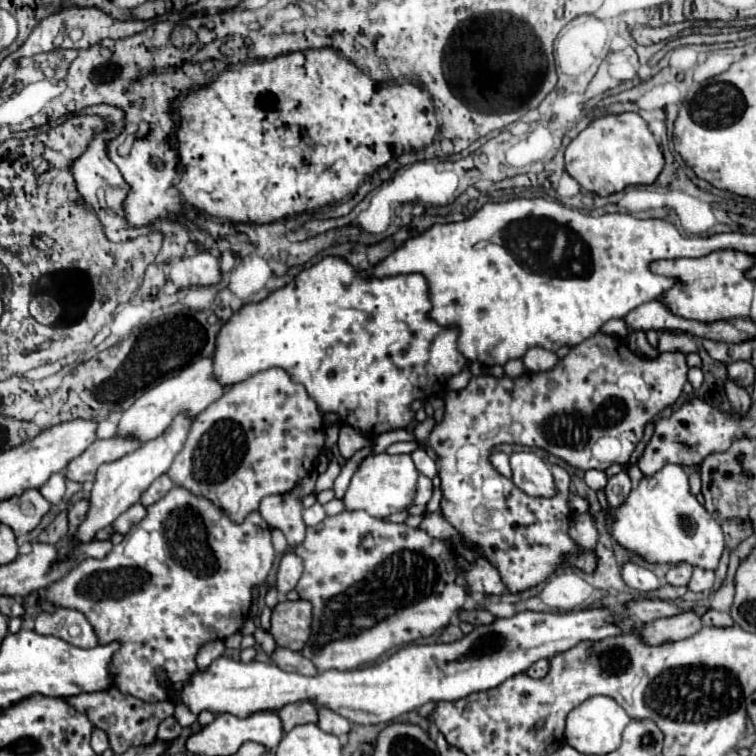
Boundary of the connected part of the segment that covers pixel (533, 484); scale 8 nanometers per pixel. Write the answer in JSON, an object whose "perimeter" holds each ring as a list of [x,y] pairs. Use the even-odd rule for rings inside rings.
{"perimeter":[[[533,452],[511,454],[513,484],[529,496],[551,498],[557,494],[557,486],[547,464]]]}

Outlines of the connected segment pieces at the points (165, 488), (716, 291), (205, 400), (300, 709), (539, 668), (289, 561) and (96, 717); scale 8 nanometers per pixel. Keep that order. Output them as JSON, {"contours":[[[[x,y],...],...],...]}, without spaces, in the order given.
{"contours":[[[[163,474],[163,476],[159,476],[143,494],[141,494],[141,504],[143,506],[151,506],[153,502],[157,502],[159,498],[163,498],[169,490],[173,488],[173,482],[171,482],[171,478],[167,476],[167,474]]],[[[713,252],[703,258],[681,258],[681,260],[659,260],[651,264],[655,274],[675,276],[683,284],[673,286],[663,294],[663,302],[675,310],[675,314],[691,320],[713,322],[719,318],[749,318],[749,306],[753,298],[755,282],[749,280],[743,272],[755,264],[755,258],[743,252]]],[[[201,358],[199,362],[193,362],[183,372],[179,372],[177,376],[173,376],[173,378],[157,384],[149,392],[145,392],[123,412],[119,426],[117,426],[117,436],[119,438],[137,438],[141,444],[145,444],[145,442],[157,438],[159,434],[163,434],[163,430],[167,430],[167,426],[171,424],[171,420],[177,414],[187,412],[189,416],[197,416],[199,412],[203,412],[211,402],[215,402],[229,390],[229,386],[221,386],[213,378],[211,368],[213,368],[213,360]]],[[[295,702],[295,704],[287,704],[281,708],[281,718],[283,718],[283,728],[285,732],[289,732],[293,726],[299,724],[309,724],[309,722],[317,722],[319,714],[317,714],[317,706],[313,706],[311,702]]],[[[545,658],[537,660],[537,662],[527,670],[527,674],[529,674],[531,678],[543,678],[547,672],[549,672],[549,662],[547,662]]],[[[287,552],[281,562],[279,562],[279,570],[277,570],[277,592],[281,596],[285,596],[287,592],[291,592],[303,572],[303,562],[299,562],[299,556],[293,552]]],[[[115,686],[99,692],[83,692],[77,696],[67,696],[67,704],[71,704],[77,712],[87,714],[93,726],[101,728],[109,736],[109,744],[115,754],[125,752],[131,746],[143,746],[143,742],[153,742],[157,738],[157,726],[161,720],[173,716],[173,704],[169,700],[163,702],[143,702],[139,698],[131,698],[129,694],[119,692]]]]}

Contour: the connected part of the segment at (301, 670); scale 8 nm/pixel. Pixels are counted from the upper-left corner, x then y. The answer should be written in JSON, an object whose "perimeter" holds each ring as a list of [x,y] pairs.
{"perimeter":[[[277,646],[269,658],[271,658],[271,662],[273,662],[275,666],[279,666],[281,670],[297,672],[297,674],[303,674],[303,676],[317,674],[313,662],[307,660],[307,658],[303,658],[301,652],[293,652],[293,650],[287,650],[287,648]]]}

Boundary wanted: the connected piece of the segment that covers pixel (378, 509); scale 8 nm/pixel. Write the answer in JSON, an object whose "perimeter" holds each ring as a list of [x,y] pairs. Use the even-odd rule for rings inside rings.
{"perimeter":[[[387,452],[373,454],[367,456],[353,474],[343,504],[345,510],[365,510],[373,518],[387,518],[389,514],[411,506],[415,498],[415,484],[417,484],[417,468],[409,454],[395,454],[395,456]]]}

